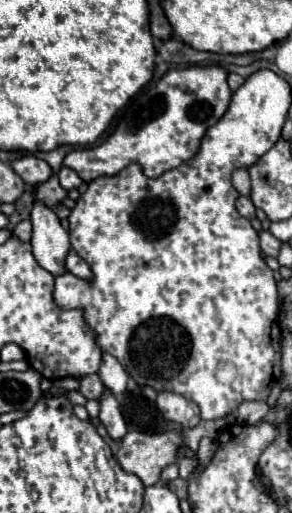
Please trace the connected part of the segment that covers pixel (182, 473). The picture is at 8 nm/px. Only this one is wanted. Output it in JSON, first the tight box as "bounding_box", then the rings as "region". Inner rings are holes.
{"bounding_box":[177,457,197,479],"region":[[[183,457],[183,459],[179,459],[177,465],[179,465],[179,477],[187,479],[193,473],[193,469],[197,467],[197,459],[195,457]]]}

